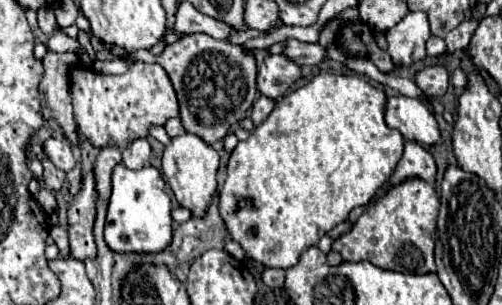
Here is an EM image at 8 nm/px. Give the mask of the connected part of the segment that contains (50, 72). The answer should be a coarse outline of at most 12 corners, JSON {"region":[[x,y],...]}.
{"region":[[47,53],[39,85],[41,113],[73,145],[69,75],[79,57]]}

